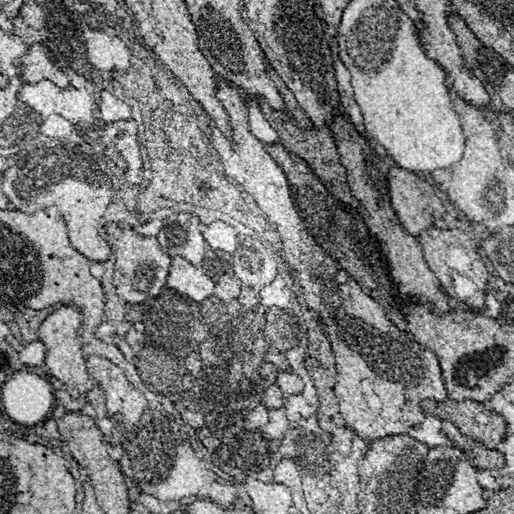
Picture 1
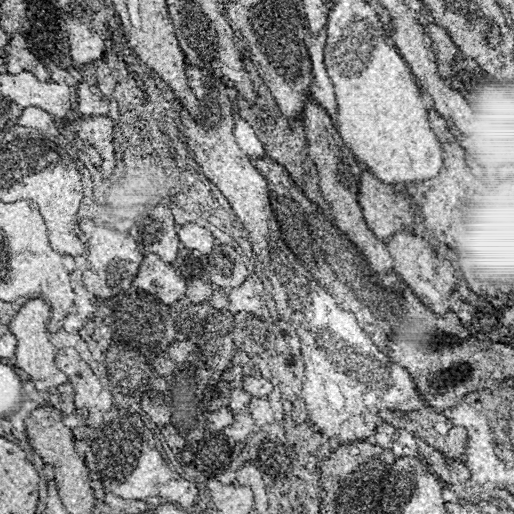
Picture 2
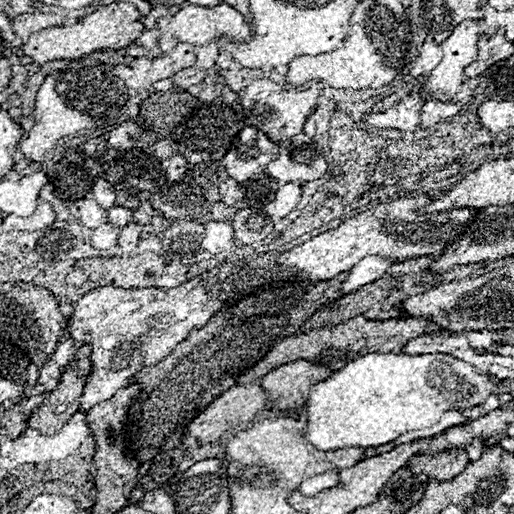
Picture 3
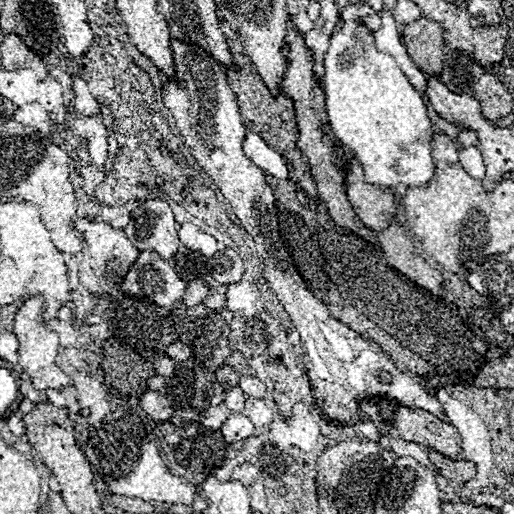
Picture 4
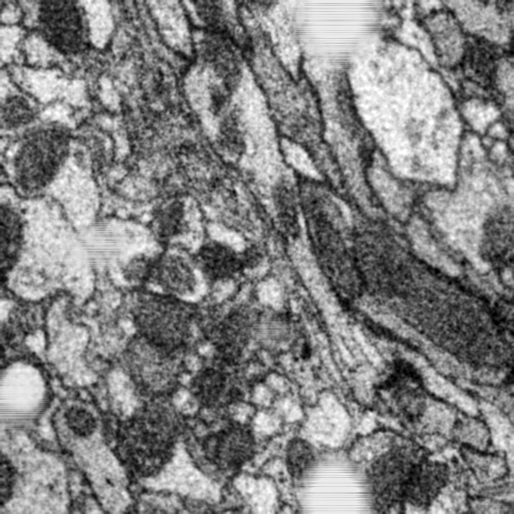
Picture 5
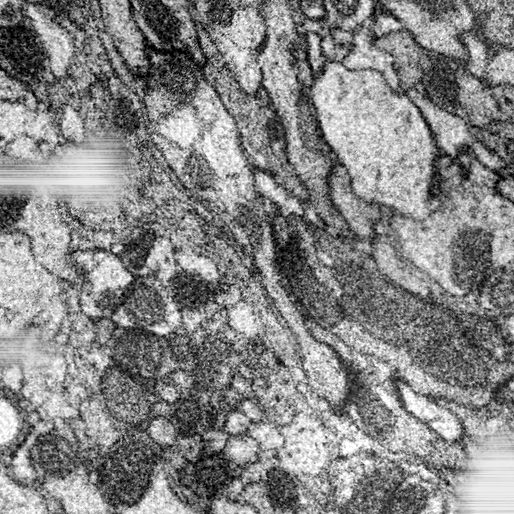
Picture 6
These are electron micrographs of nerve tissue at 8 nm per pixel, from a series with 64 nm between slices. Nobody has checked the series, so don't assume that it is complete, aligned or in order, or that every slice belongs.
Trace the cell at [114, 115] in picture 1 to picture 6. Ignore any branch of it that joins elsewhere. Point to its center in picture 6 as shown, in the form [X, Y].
[73, 127]

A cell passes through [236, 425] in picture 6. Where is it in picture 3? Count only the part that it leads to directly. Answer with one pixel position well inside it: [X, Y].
[119, 217]

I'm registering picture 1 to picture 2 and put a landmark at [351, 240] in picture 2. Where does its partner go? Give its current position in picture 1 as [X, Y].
[377, 232]

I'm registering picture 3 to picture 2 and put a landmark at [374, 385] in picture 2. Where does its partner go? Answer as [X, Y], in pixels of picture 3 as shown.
[113, 354]

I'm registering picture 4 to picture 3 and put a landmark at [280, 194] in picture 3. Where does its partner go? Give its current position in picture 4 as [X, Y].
[191, 244]

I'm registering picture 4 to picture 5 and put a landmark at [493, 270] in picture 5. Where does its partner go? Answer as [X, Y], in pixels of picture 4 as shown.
[465, 275]

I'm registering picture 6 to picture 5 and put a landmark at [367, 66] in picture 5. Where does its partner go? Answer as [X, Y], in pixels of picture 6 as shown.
[332, 90]

